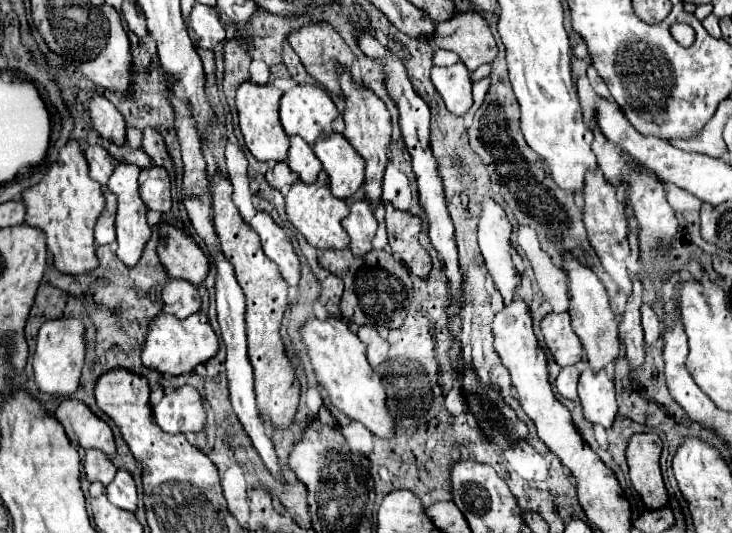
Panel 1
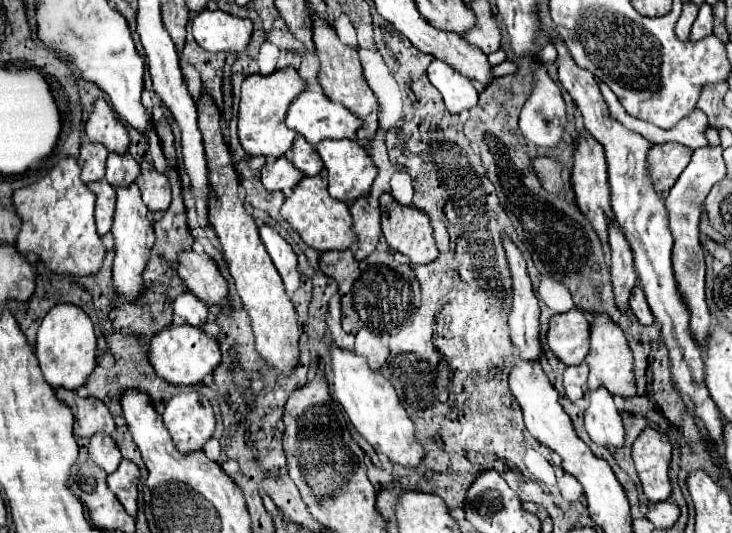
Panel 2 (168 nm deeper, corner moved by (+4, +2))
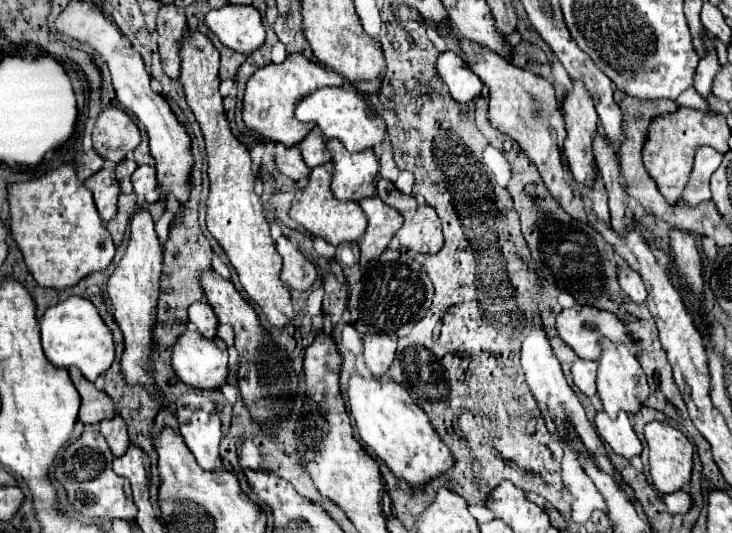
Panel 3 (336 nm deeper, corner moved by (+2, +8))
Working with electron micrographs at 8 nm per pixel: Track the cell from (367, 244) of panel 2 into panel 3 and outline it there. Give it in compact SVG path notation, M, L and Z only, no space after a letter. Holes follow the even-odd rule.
M377 196L365 198L359 204L363 206L363 212L369 218L369 228L365 236L359 240L361 266L365 266L367 262L379 258L385 252L395 232L403 226L403 216Z

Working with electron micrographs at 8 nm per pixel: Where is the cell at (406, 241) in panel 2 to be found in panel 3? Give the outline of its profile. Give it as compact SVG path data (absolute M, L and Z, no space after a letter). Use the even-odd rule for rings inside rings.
M385 178L377 182L377 196L405 214L405 224L397 232L401 246L419 254L437 254L443 248L441 222L431 206L419 206L413 196L401 194Z

